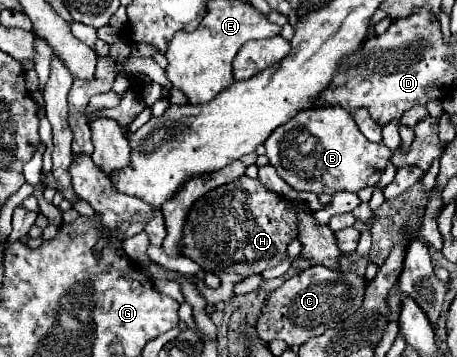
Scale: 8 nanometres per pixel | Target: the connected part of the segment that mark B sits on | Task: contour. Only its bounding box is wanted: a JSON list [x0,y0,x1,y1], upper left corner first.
[265,106,391,194]

